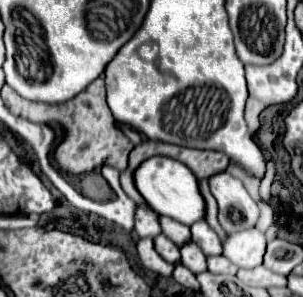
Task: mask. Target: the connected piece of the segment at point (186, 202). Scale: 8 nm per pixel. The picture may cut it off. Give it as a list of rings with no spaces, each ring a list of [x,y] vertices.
[[[150,157],[140,163],[140,167],[134,171],[134,185],[138,193],[146,199],[148,207],[152,207],[156,213],[178,219],[186,225],[192,225],[194,221],[204,217],[204,199],[198,191],[198,181],[194,173],[180,161],[170,157]]]

